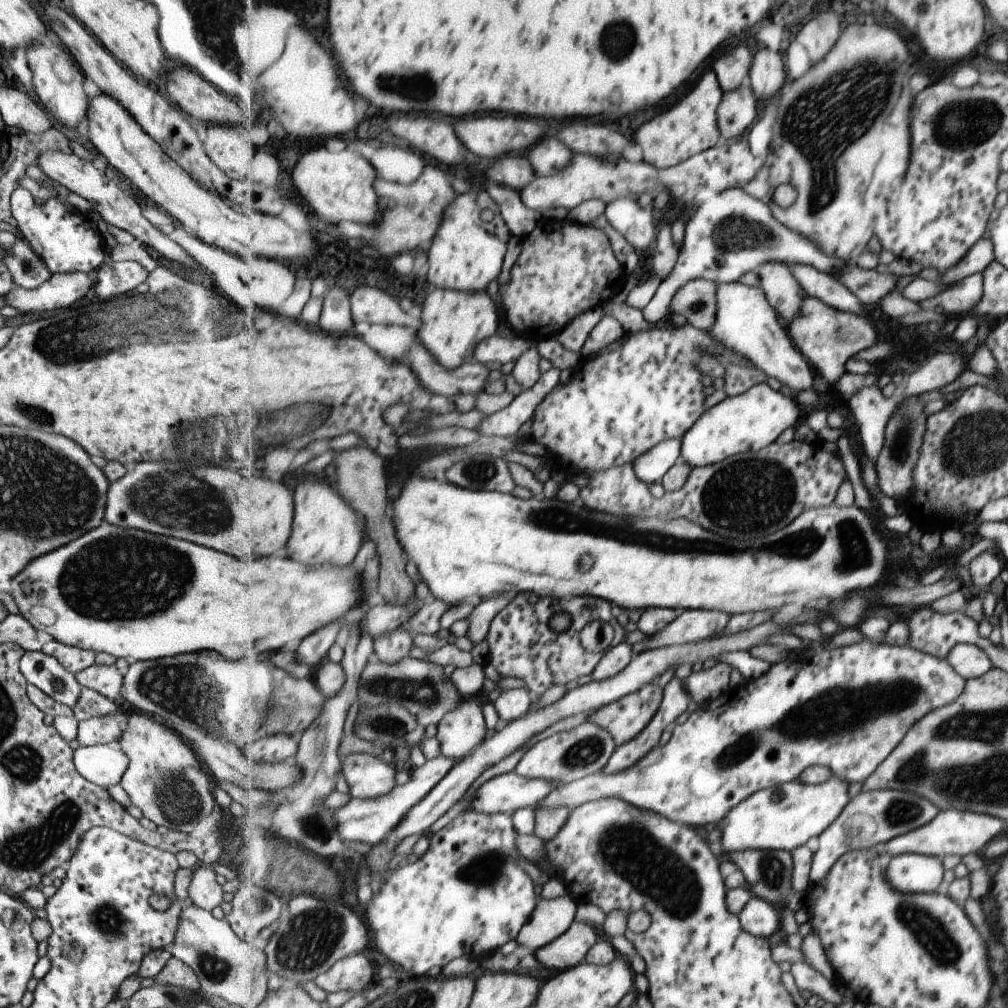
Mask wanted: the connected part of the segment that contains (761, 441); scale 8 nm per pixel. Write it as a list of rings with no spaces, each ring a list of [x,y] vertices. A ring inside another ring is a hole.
[[[758,384],[743,394],[727,396],[706,410],[683,436],[682,455],[695,468],[720,463],[747,451],[760,451],[773,444],[787,428],[795,428],[804,419],[805,411],[793,395],[785,396],[769,384]]]

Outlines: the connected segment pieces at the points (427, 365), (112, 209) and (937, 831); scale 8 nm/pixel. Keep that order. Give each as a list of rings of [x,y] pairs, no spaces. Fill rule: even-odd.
[[[419,336],[415,338],[415,342],[409,348],[407,354],[413,370],[419,372],[423,384],[427,384],[427,388],[433,394],[443,394],[443,396],[453,396],[453,394],[461,393],[479,393],[483,391],[485,380],[489,376],[490,369],[487,365],[479,364],[477,360],[463,363],[461,366],[451,370],[445,370],[435,356],[423,346],[423,342]]]
[[[46,150],[41,151],[36,158],[36,165],[43,174],[51,181],[65,186],[67,190],[81,196],[87,200],[96,212],[102,217],[106,224],[112,224],[125,230],[134,238],[137,238],[145,247],[151,247],[157,251],[157,255],[162,255],[169,260],[193,266],[190,257],[176,242],[169,240],[158,228],[154,227],[142,214],[137,201],[133,197],[126,195],[109,177],[107,173],[95,169],[89,160],[81,159],[72,152],[69,154],[61,151]]]
[[[955,809],[939,810],[935,818],[923,827],[916,828],[907,834],[890,840],[886,844],[887,853],[891,858],[907,853],[942,857],[947,854],[955,854],[955,856],[962,857],[965,854],[979,852],[989,841],[1003,836],[1006,826],[1003,821],[991,815],[985,816],[981,813]]]

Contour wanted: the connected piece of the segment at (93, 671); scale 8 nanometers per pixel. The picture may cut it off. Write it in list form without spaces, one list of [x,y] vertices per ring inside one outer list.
[[[93,663],[74,674],[74,677],[82,688],[90,688],[111,700],[117,698],[119,688],[122,686],[122,676],[115,665]]]

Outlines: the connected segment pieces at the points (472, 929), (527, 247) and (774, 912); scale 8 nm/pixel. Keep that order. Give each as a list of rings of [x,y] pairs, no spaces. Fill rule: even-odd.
[[[467,809],[459,813],[452,821],[448,822],[441,830],[430,836],[429,850],[417,861],[407,864],[403,868],[395,870],[388,878],[385,879],[377,895],[371,896],[371,902],[367,907],[367,918],[372,931],[378,950],[388,958],[389,961],[399,964],[411,975],[425,976],[429,968],[433,966],[442,967],[449,964],[455,958],[467,956],[467,958],[477,959],[487,955],[490,952],[501,950],[504,944],[509,941],[517,940],[521,929],[530,922],[533,911],[536,910],[537,894],[535,894],[535,884],[533,880],[517,868],[517,856],[519,850],[515,846],[515,838],[518,832],[514,827],[512,815],[508,813],[495,813],[492,815],[475,809]]]
[[[568,218],[564,220],[541,221],[537,228],[523,240],[522,251],[510,270],[510,279],[500,286],[502,303],[512,328],[520,338],[537,343],[547,337],[553,337],[579,314],[599,306],[605,300],[615,298],[627,284],[627,272],[619,264],[611,239],[603,230],[588,225],[578,225]]]
[[[753,896],[739,913],[743,928],[753,936],[769,938],[781,931],[781,909],[761,897]]]

